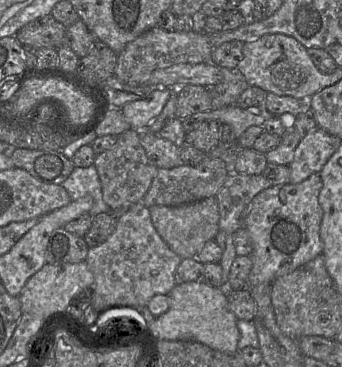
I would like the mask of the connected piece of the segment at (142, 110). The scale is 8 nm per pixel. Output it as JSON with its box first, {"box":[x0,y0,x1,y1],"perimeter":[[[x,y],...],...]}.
{"box":[121,88,171,129],"perimeter":[[[155,88],[147,97],[125,104],[121,111],[131,129],[145,129],[163,110],[171,88]]]}

